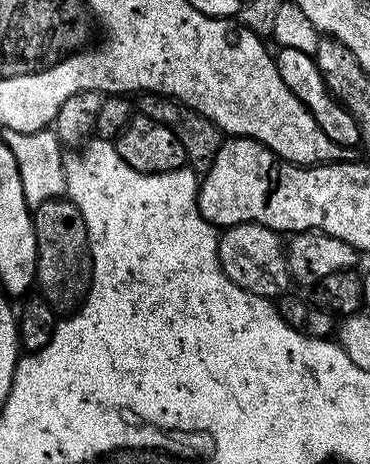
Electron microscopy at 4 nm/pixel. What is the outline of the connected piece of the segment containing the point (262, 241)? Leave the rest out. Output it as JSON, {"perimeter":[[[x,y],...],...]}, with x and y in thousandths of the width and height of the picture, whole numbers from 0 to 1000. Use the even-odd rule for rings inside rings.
{"perimeter":[[[641,483],[632,491],[605,494],[586,522],[586,554],[603,591],[614,591],[635,616],[678,634],[719,642],[757,640],[778,623],[770,619],[786,612],[781,567],[770,554],[776,534],[759,517],[751,502],[708,483]]]}

